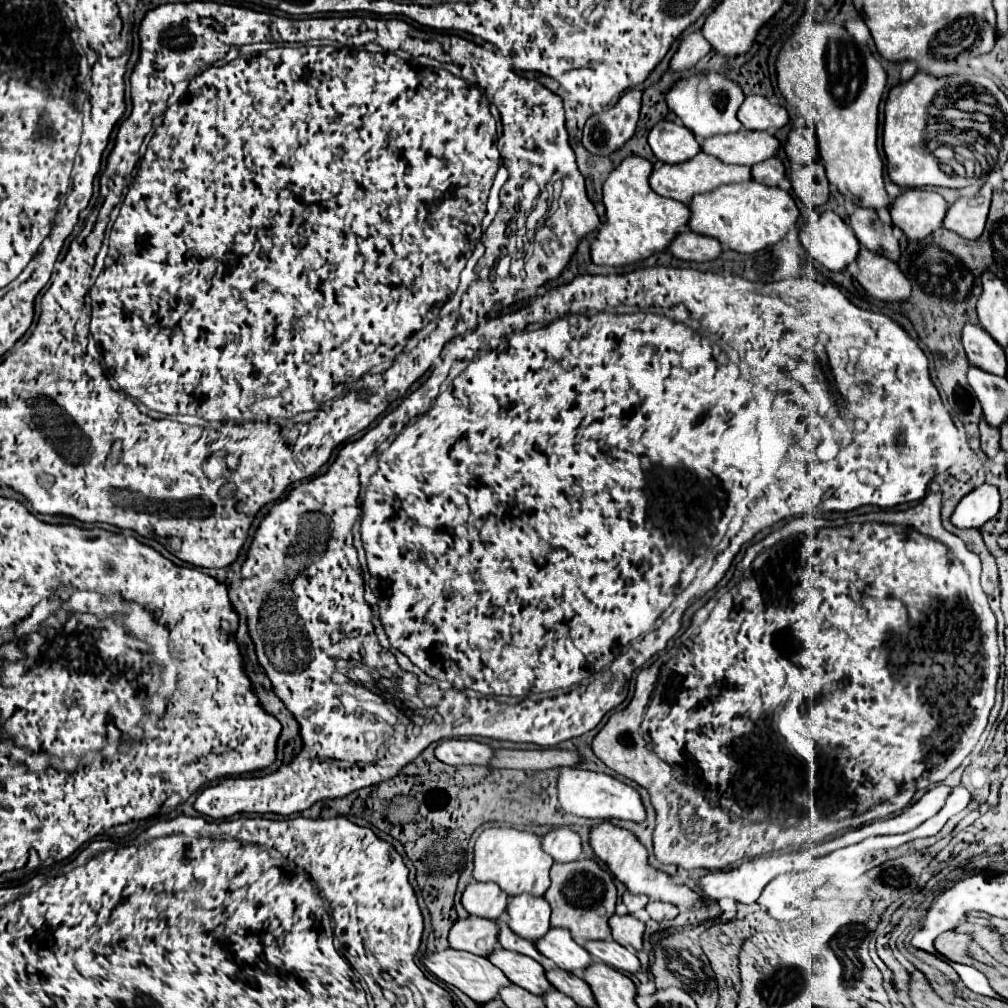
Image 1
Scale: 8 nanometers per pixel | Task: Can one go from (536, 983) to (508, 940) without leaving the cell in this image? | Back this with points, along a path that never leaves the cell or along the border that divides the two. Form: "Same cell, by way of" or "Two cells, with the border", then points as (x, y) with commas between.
Two cells, with the border (498, 945), (507, 950), (529, 956), (529, 958), (539, 962), (546, 971)

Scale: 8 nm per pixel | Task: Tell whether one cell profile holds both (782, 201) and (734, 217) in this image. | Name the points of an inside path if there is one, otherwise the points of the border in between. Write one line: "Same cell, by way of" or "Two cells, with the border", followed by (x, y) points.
Same cell, by way of (752, 214)

